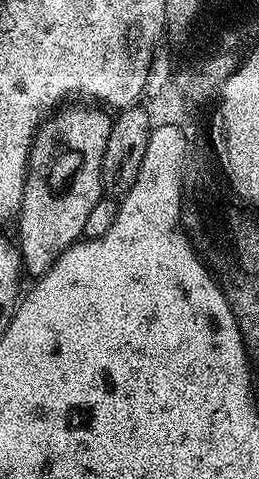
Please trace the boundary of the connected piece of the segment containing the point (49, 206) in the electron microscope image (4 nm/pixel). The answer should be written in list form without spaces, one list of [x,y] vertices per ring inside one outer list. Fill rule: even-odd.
[[[101,107],[63,108],[56,110],[54,121],[42,120],[29,148],[29,167],[25,171],[25,191],[19,210],[21,223],[17,231],[21,235],[21,263],[24,272],[28,276],[30,273],[33,279],[44,277],[60,253],[82,240],[91,207],[103,200],[101,164],[113,117],[105,114],[106,110]]]

